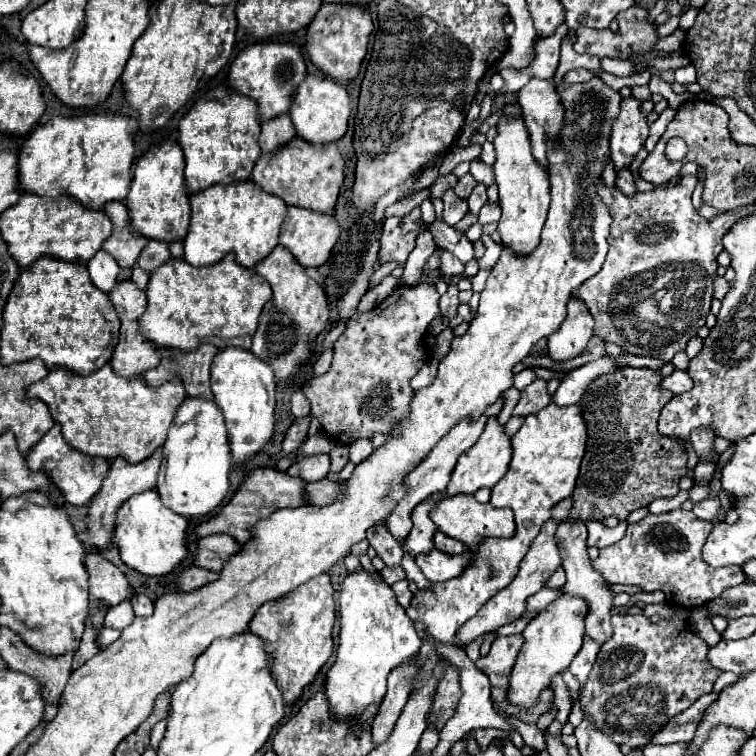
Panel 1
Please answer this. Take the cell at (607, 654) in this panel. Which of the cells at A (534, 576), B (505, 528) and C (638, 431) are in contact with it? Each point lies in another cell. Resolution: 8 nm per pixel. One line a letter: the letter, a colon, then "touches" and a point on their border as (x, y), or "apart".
A: apart
B: apart
C: apart

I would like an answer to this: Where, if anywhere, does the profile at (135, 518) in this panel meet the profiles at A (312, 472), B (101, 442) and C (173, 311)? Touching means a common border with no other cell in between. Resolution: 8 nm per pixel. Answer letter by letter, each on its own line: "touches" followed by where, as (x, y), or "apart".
A: apart
B: apart
C: apart

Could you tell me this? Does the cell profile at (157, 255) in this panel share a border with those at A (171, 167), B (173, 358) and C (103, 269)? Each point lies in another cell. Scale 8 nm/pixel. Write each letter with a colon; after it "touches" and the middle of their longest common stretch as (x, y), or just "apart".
A: touches (158, 239)
B: apart
C: apart

